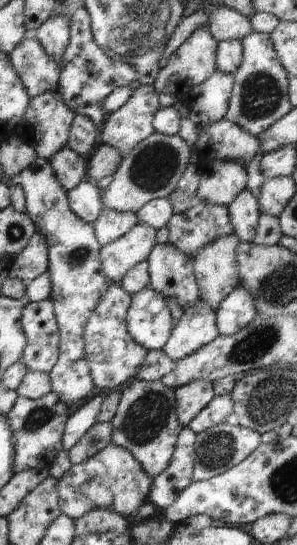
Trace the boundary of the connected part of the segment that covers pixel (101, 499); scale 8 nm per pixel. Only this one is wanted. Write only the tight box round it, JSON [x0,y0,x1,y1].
[57,443,152,522]

